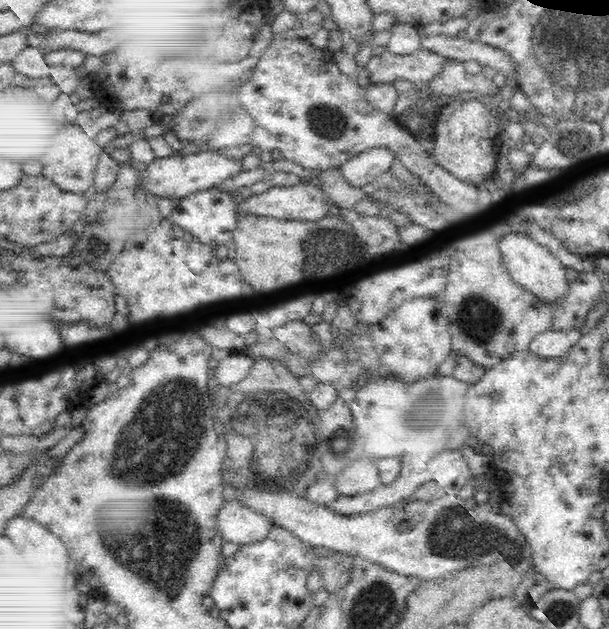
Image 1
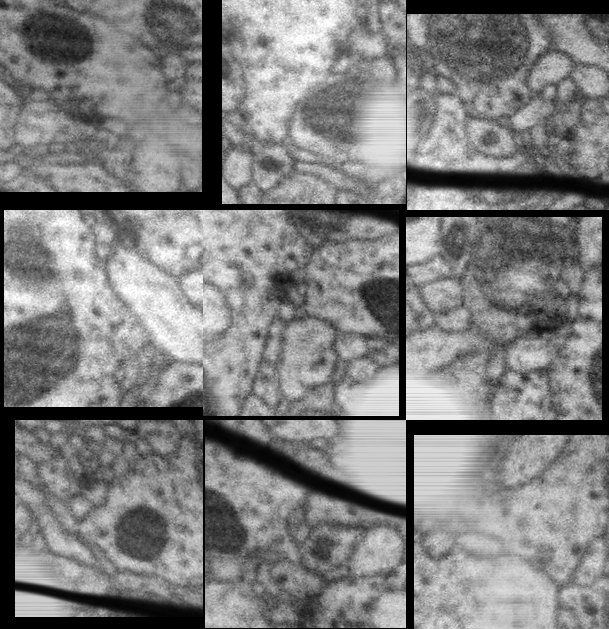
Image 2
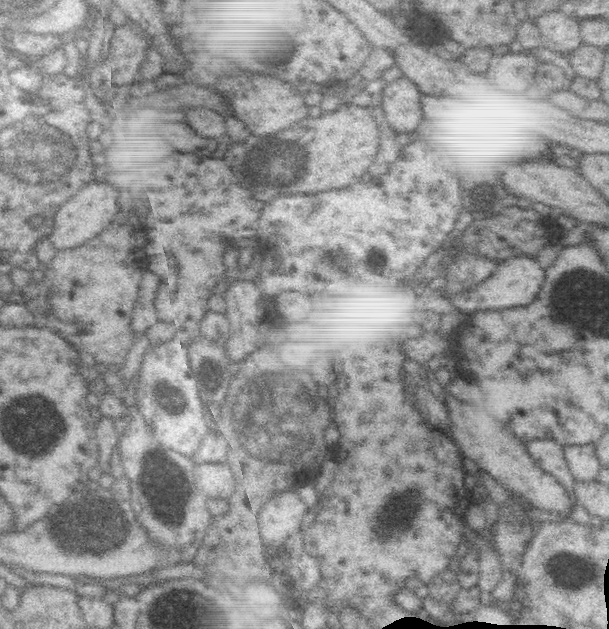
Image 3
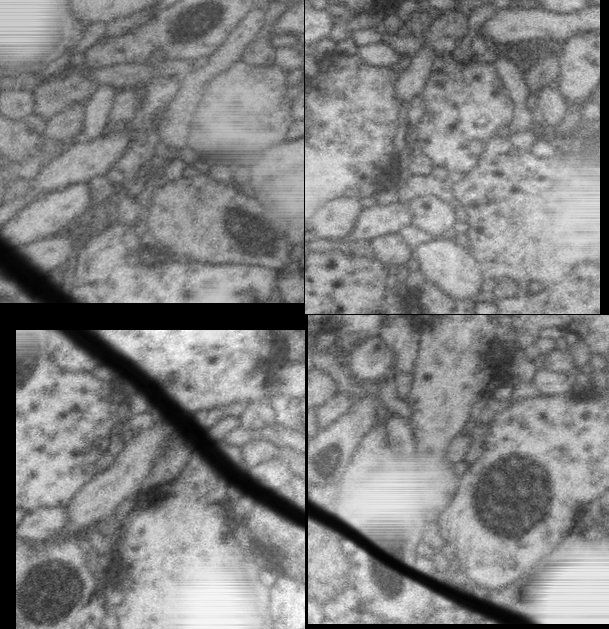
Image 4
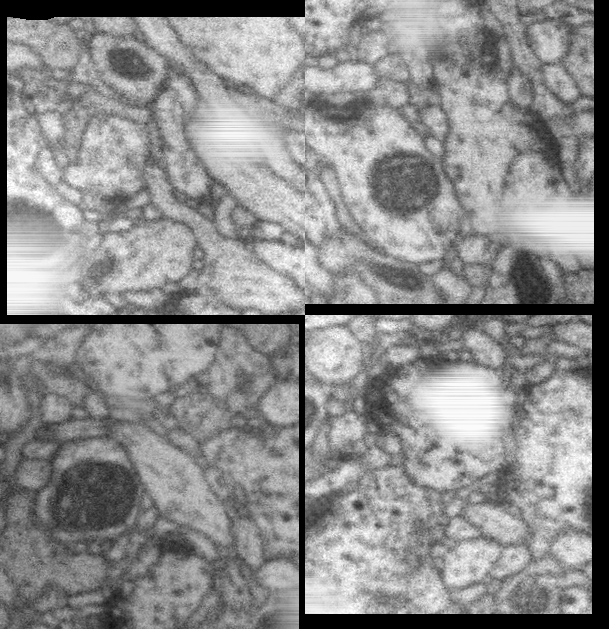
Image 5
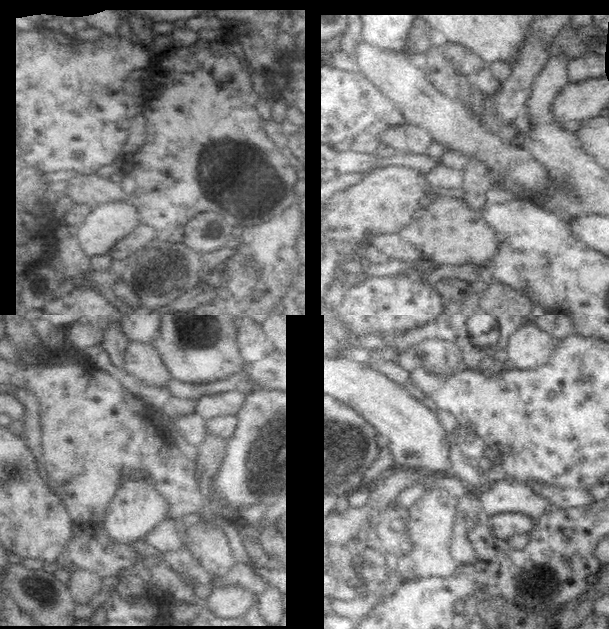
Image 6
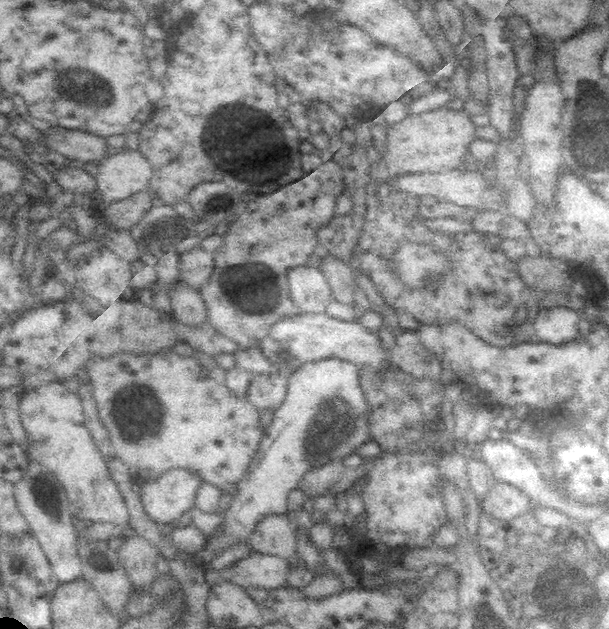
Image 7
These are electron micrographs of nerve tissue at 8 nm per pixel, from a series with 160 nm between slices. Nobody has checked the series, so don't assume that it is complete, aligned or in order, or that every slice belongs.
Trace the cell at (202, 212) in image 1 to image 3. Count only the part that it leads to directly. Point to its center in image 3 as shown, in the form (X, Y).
(400, 102)

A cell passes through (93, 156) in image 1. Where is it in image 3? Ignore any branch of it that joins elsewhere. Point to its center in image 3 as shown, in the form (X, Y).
(514, 74)

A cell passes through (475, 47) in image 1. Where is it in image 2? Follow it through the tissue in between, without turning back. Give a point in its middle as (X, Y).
(553, 67)

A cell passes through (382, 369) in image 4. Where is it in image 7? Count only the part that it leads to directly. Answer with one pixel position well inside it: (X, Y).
(196, 268)

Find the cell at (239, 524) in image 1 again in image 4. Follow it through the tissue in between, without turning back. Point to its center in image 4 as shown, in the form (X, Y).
(292, 606)

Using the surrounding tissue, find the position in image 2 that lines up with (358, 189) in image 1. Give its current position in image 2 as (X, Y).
(105, 588)

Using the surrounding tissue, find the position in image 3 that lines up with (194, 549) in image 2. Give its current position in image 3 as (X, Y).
(324, 48)

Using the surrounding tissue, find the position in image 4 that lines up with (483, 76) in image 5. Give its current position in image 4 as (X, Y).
(433, 388)

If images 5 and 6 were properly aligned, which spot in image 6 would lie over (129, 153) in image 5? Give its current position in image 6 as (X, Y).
(342, 109)

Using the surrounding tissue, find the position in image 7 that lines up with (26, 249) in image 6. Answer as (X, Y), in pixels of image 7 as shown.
(35, 208)

